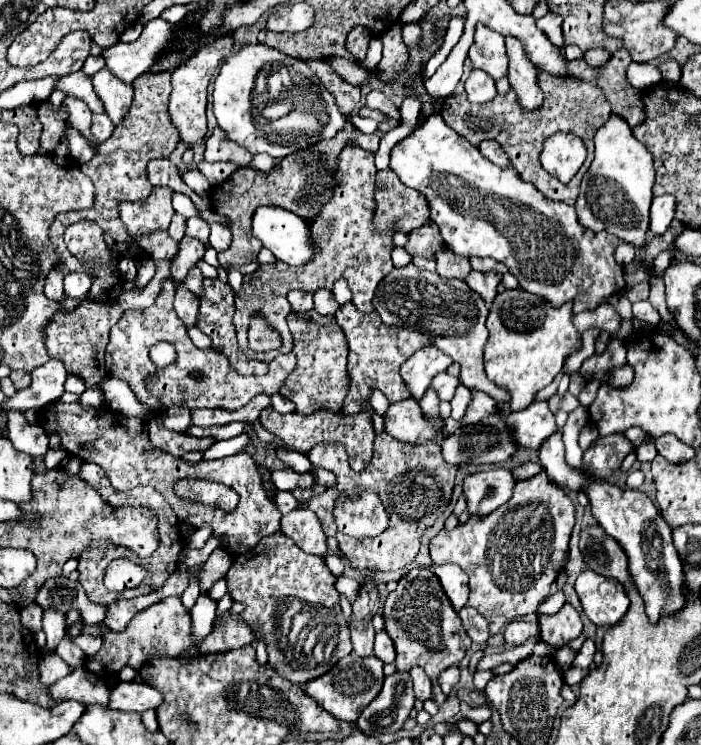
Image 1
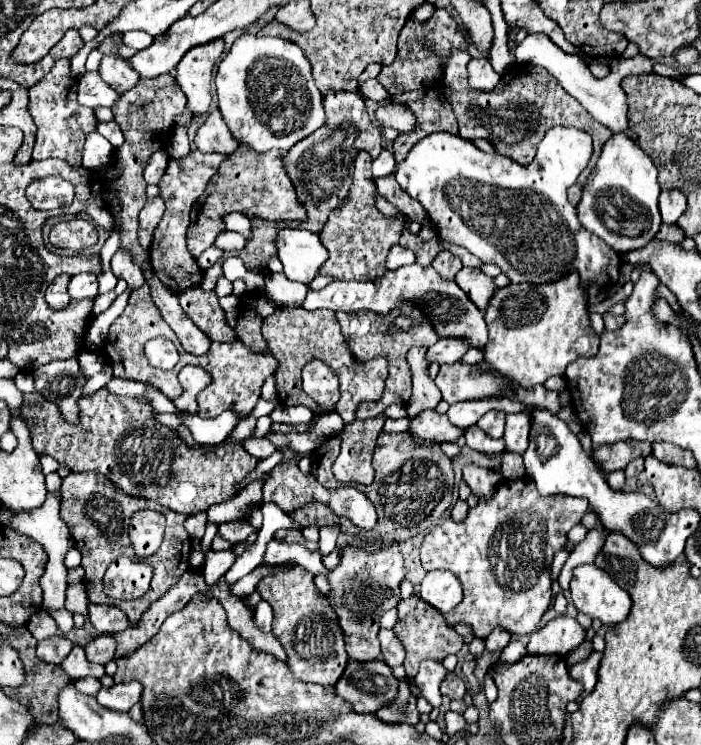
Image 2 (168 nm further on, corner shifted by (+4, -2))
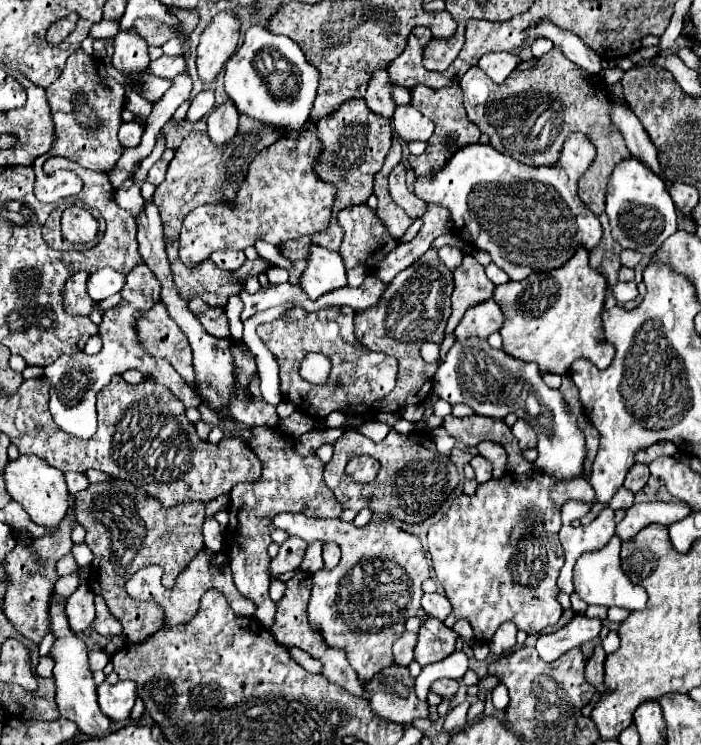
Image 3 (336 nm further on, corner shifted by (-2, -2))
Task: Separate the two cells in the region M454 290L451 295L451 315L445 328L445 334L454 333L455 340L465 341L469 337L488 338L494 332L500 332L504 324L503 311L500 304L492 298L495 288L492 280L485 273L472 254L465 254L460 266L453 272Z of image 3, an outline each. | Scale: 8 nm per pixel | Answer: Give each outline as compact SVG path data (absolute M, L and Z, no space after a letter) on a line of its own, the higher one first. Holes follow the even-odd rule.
M465 254L460 266L453 272L454 290L451 295L451 315L445 328L445 334L453 333L460 324L468 308L492 298L495 288L492 280L485 273L472 254Z
M488 298L468 308L453 333L457 341L465 341L465 338L469 337L488 338L492 333L500 332L503 324L500 304L496 303L494 298Z

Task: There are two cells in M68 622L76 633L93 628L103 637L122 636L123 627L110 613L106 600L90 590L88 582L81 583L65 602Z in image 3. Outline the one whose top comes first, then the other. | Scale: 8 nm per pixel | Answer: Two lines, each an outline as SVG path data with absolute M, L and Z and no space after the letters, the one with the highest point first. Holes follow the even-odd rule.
M88 582L81 583L66 600L68 622L76 633L87 631L95 619L95 593L92 593Z
M95 595L93 600L95 603L95 619L91 623L91 628L103 637L122 636L123 627L120 621L110 613L106 600L100 595Z

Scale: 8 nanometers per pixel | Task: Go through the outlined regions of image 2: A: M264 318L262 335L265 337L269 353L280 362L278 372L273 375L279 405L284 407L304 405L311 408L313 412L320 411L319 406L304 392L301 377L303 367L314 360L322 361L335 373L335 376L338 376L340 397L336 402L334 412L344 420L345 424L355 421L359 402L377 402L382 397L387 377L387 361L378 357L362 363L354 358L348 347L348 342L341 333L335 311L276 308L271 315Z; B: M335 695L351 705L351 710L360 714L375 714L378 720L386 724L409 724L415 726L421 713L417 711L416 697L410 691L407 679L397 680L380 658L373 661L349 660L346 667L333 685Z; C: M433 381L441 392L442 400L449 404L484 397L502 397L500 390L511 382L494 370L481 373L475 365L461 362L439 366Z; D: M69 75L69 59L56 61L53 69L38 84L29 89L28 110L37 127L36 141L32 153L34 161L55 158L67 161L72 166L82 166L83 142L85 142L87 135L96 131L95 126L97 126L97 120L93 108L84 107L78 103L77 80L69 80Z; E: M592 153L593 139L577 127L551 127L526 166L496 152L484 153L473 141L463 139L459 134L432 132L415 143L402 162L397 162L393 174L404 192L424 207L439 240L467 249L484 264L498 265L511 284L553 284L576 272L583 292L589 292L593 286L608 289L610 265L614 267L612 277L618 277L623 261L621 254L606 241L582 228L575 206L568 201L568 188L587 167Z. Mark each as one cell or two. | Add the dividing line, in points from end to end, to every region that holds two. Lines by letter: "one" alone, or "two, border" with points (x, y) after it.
A: one
B: two, border (398, 680), (394, 696), (375, 713)
C: one
D: one
E: one

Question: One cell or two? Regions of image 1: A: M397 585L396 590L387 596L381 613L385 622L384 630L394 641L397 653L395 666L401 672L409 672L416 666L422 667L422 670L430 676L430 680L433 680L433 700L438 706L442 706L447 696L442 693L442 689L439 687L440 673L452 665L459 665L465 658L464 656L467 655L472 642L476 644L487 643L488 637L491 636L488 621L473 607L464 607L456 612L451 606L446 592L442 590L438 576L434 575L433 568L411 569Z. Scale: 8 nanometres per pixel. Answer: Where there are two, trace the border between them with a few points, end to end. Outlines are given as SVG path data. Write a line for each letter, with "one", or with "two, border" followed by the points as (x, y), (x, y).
A: two, border (458, 612), (457, 615), (471, 642)

